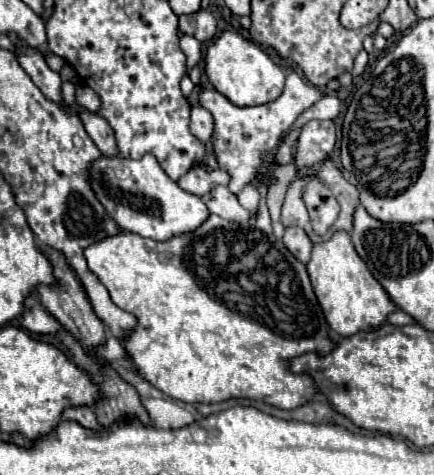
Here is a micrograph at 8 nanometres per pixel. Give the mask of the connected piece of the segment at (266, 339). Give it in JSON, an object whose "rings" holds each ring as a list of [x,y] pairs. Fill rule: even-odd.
{"rings":[[[262,194],[262,200],[260,200],[260,208],[258,208],[256,218],[250,218],[244,224],[228,222],[228,220],[224,220],[220,216],[210,214],[208,220],[202,226],[198,226],[198,230],[194,230],[190,234],[174,236],[174,238],[170,238],[166,242],[154,242],[152,238],[142,238],[138,234],[130,234],[126,230],[120,230],[118,234],[110,236],[110,238],[104,238],[102,242],[90,244],[84,250],[84,258],[88,262],[90,272],[110,292],[112,302],[118,308],[122,308],[122,310],[126,310],[126,312],[136,316],[136,328],[130,334],[126,334],[126,338],[122,340],[124,350],[128,354],[128,362],[136,368],[138,376],[148,380],[152,386],[156,386],[158,390],[162,390],[170,398],[176,398],[176,400],[182,400],[182,402],[204,402],[204,404],[224,402],[224,400],[230,400],[230,398],[248,398],[248,400],[264,402],[264,404],[270,404],[270,406],[276,406],[276,408],[292,410],[292,408],[304,404],[306,400],[310,400],[314,396],[316,390],[312,386],[312,378],[306,376],[306,374],[304,376],[292,374],[288,370],[288,362],[286,360],[292,358],[292,356],[300,356],[304,352],[314,352],[314,350],[318,350],[320,354],[326,354],[326,352],[332,350],[334,342],[332,342],[328,324],[324,320],[324,314],[322,314],[322,310],[318,306],[318,300],[316,300],[316,296],[312,292],[306,266],[302,262],[298,262],[290,254],[290,250],[286,250],[284,242],[278,240],[274,236],[274,232],[272,232],[272,220],[270,220],[270,212],[268,212],[264,194]]]}

